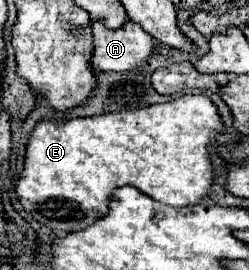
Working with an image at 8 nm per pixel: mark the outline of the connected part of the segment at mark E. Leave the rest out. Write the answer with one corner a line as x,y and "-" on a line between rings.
182,95
176,97
174,101
168,103
158,103
158,105
146,105
142,109
134,109
134,111
114,111
114,113
102,113
102,115
94,115
94,117
74,117
68,121
38,121
36,127
30,133
30,139
26,143
26,159
24,159
24,171
20,173
20,179
16,183
16,197
20,201
20,205
24,207
26,213
30,213
30,217
46,227
50,227
54,231
54,235
64,237
70,231
78,231
84,229
88,225
92,225
96,219
104,217
108,213
108,199
112,195
114,189
122,187
122,185
132,185
136,189
140,189
144,195
166,203
166,205
174,205
174,207
184,207
184,205
196,205
200,203
200,199
208,193
212,181
214,181
214,173
212,173
212,165
208,159
208,143
222,131
222,119
218,115
218,109
214,107
214,103
210,101
210,97
206,95

